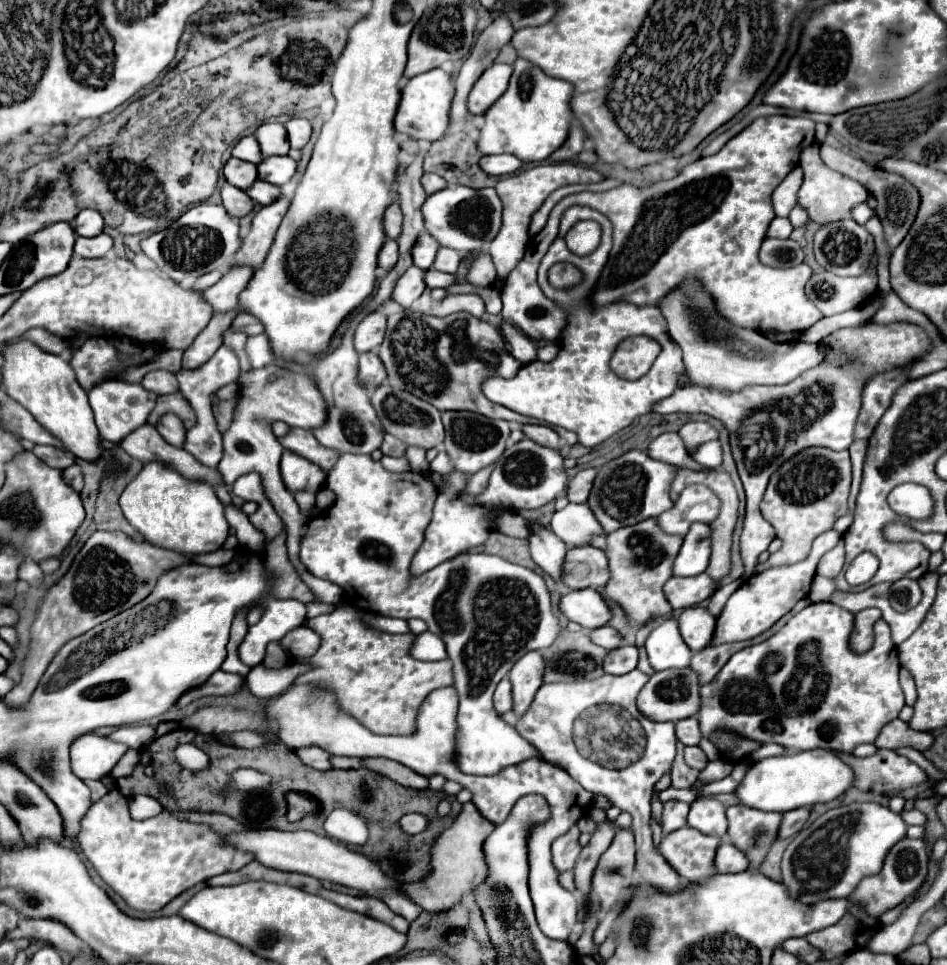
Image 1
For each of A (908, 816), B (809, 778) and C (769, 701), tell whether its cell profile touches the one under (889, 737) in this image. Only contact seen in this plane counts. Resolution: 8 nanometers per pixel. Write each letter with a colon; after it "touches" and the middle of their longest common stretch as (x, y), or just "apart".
A: apart
B: apart
C: touches (884, 727)

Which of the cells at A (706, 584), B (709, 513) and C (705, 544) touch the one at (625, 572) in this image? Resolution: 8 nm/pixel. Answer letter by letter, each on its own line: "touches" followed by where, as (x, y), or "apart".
A: touches (665, 596)
B: touches (665, 530)
C: touches (676, 555)

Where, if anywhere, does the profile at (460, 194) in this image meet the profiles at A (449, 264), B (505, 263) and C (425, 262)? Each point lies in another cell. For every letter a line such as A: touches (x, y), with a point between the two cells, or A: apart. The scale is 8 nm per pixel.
A: touches (452, 248)
B: touches (501, 216)
C: touches (434, 237)

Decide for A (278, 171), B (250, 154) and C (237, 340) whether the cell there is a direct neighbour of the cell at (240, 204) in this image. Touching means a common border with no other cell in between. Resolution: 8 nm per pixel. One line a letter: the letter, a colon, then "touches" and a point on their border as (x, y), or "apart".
A: apart
B: apart
C: apart

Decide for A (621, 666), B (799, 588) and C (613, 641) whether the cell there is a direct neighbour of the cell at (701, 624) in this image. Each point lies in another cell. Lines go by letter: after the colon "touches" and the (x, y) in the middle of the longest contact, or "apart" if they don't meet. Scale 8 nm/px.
A: apart
B: touches (713, 631)
C: apart

